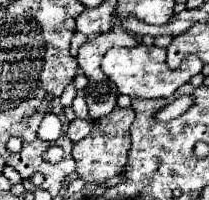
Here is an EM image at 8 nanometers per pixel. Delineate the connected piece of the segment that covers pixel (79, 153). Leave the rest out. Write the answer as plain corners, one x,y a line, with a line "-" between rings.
115,106
105,118
93,122
93,130
89,132
89,136
75,142
73,146
73,158
77,162
75,172
79,174
79,178
83,178
85,182
103,182
123,172
127,162
127,152
131,148
129,126
133,120
135,120
135,112
131,106
129,108

